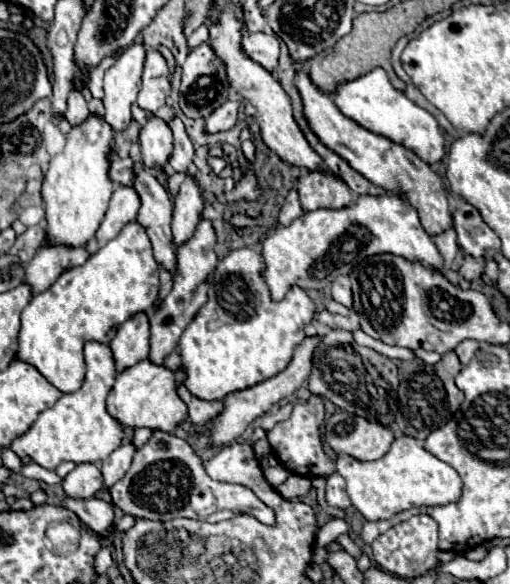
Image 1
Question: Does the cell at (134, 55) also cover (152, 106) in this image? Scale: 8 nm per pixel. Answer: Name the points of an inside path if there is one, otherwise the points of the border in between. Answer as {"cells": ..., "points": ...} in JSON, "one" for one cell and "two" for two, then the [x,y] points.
{"cells":"two","points":[[136,104],[140,88],[142,87],[142,72],[146,61],[147,49]]}

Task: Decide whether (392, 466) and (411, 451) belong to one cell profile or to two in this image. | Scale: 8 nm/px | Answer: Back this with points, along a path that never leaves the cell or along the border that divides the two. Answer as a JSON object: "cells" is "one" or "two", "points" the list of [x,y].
{"cells":"one","points":[[403,462]]}

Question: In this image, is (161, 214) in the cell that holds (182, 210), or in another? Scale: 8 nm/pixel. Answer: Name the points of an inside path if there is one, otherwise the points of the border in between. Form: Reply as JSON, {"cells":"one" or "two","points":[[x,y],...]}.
{"cells":"two","points":[[173,199],[171,229],[174,237],[174,246],[176,248]]}

